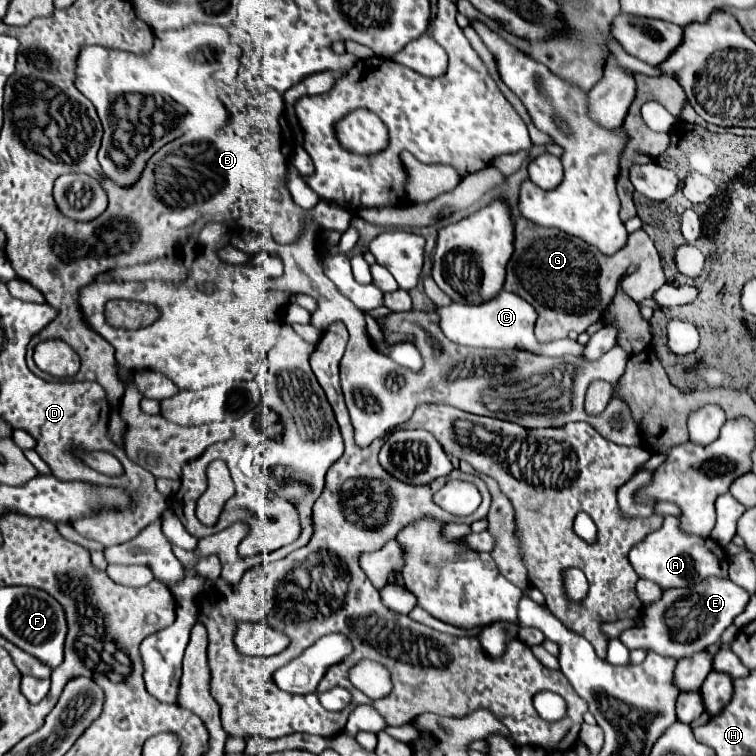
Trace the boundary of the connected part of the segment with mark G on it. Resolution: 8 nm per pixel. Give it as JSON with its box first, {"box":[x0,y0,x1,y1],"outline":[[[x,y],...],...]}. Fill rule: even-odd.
{"box":[505,217,661,343],"outline":[[[517,217],[515,219],[515,253],[511,257],[511,265],[507,267],[507,279],[505,279],[505,291],[515,291],[519,297],[527,299],[537,311],[539,311],[539,319],[535,323],[535,337],[539,343],[549,343],[549,341],[557,341],[557,339],[565,339],[569,335],[569,331],[575,329],[575,313],[577,311],[577,333],[587,331],[589,325],[597,323],[601,313],[605,311],[605,307],[611,303],[611,299],[615,297],[615,283],[619,283],[621,279],[615,279],[617,273],[625,275],[625,271],[631,265],[639,265],[643,261],[657,263],[659,271],[661,269],[661,259],[655,251],[655,245],[651,241],[651,237],[647,233],[643,233],[641,229],[629,235],[629,243],[627,247],[623,247],[623,251],[617,251],[613,257],[605,257],[599,255],[599,251],[595,251],[595,247],[583,243],[581,239],[575,239],[563,231],[557,229],[547,229],[547,227],[539,227],[531,221],[527,221],[525,217]]]}

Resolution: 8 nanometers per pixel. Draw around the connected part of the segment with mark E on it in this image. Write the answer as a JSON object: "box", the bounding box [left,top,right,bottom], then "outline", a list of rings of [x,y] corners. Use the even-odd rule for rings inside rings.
{"box":[621,577,749,659],"outline":[[[709,577],[695,587],[667,589],[663,597],[649,605],[643,613],[643,625],[637,629],[627,629],[621,633],[621,641],[631,649],[631,641],[643,641],[643,647],[659,655],[673,659],[683,659],[695,651],[703,651],[717,643],[723,631],[733,623],[733,619],[745,611],[749,603],[749,593],[735,585],[731,579]]]}

